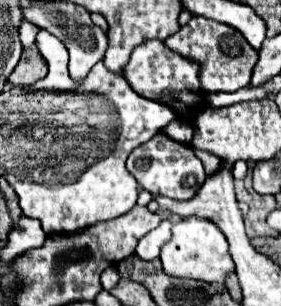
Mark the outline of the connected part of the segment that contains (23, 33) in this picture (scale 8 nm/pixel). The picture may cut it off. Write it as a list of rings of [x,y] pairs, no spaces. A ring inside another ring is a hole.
[[[26,19],[20,23],[20,31],[18,31],[18,33],[20,33],[20,41],[22,41],[22,47],[24,47],[24,49],[34,45],[34,39],[36,39],[36,33],[38,33],[38,31],[40,31],[40,29],[38,29],[36,25],[32,25],[30,21],[26,21]]]

